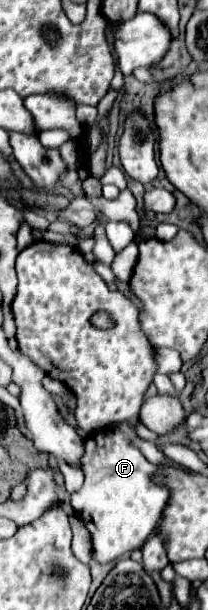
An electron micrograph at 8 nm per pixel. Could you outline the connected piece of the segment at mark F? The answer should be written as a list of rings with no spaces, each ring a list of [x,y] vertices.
[[[127,421],[87,437],[83,455],[85,483],[71,495],[71,507],[79,513],[91,533],[93,559],[103,565],[127,557],[133,549],[139,549],[147,541],[147,537],[155,531],[169,497],[165,487],[157,487],[149,479],[157,467],[129,443],[131,437],[135,437],[135,431]]]

